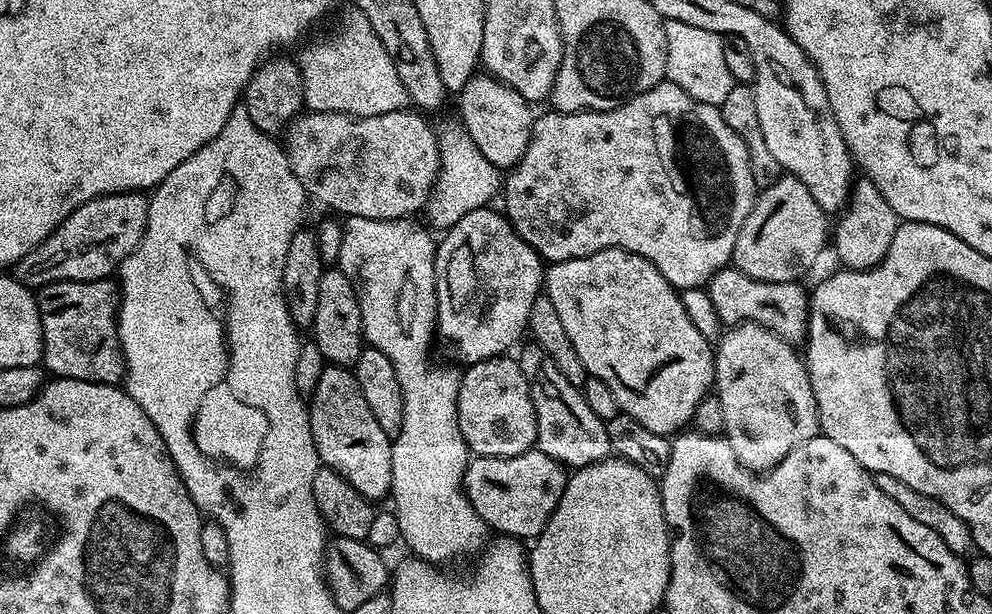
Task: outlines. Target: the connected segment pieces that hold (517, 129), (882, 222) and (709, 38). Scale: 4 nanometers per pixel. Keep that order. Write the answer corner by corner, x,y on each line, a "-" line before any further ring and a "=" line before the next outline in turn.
477,74
466,82
466,86
458,94
460,100
460,120
463,131
482,150
486,162
490,162
501,170
511,170
526,154
526,146
530,142
534,123
533,105
524,100
520,94
501,80
495,80
487,74
=
860,178
853,183
848,203
844,205
838,219
840,221
834,224
836,256
844,263
841,265
845,269
865,272
886,258
886,250
890,250
890,242
894,242
898,217
872,180
=
665,20
664,33
668,47
666,76
671,83
690,94
690,98
717,106
733,95
731,92
734,81
722,55
723,36
710,30
698,30
698,26
686,26
686,22
673,20

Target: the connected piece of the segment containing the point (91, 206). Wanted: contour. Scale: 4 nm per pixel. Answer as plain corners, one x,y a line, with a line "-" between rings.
109,192
106,196
99,196
74,210
50,238
46,238
37,248
30,250
26,258
22,258
14,266
14,275
18,282
27,288
39,290
45,284
57,284
63,280
107,280
119,269
120,264
140,244
142,234
146,230
148,221
147,195
140,192

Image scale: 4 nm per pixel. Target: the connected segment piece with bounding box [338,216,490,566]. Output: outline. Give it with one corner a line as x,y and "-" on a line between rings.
349,216
343,221
344,237
341,242
340,258
338,267
341,272
350,278
350,282
356,285
356,296
360,300
360,309
362,310
362,330
367,347
374,350
382,350
386,358
390,358
390,363
394,365
394,374
398,374
398,382
402,386
402,398
404,399
404,413
402,414
402,430
392,440
392,490
390,493
391,507
394,509
394,515
403,543
408,543
408,548
413,557
426,560
429,564
444,566
447,560
456,560
459,556
468,556
479,553
485,547
486,539
484,535
489,535
490,529
485,524
484,519
470,506
468,495
464,492
464,471
470,459
468,443
462,438
458,430
458,390
460,389
461,373
443,372
442,369
428,368
428,347
434,344
434,333
436,329
436,282
435,282
435,256
437,250
437,241
432,241
433,233
429,231
423,223
415,224
417,221
412,218
403,220
375,220
374,218
358,218

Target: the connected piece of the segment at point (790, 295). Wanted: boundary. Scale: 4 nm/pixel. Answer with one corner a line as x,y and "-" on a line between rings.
735,266
718,270
708,280
706,291
721,325
731,326
741,322
761,324
766,330
778,334
787,344
800,346
808,335
808,298
800,282
762,282
742,274

